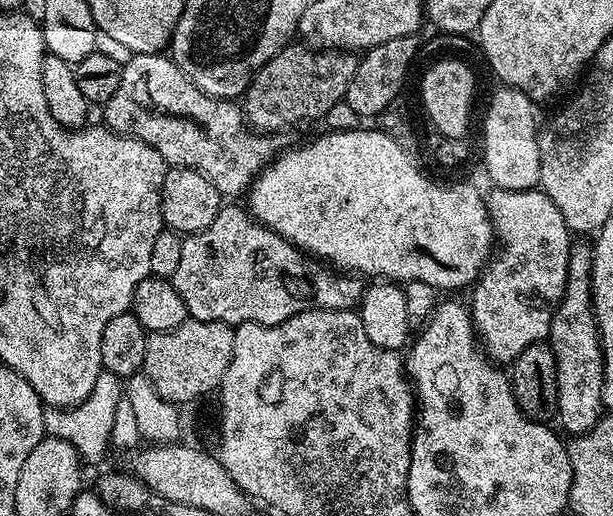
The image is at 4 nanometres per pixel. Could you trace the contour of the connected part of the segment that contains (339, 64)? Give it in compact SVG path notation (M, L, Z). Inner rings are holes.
M287 45L280 53L276 53L276 57L272 57L272 61L268 61L263 67L254 74L254 80L247 87L244 96L244 119L253 130L259 133L278 133L281 127L290 127L293 123L302 123L305 119L318 119L321 115L326 115L333 109L337 103L341 104L346 98L346 90L352 81L352 77L358 68L359 56L354 53L347 53L342 49L317 49L318 51L309 51L306 47L294 47L295 45Z

